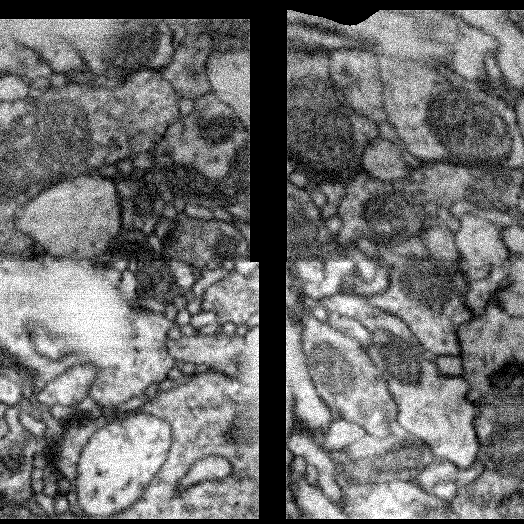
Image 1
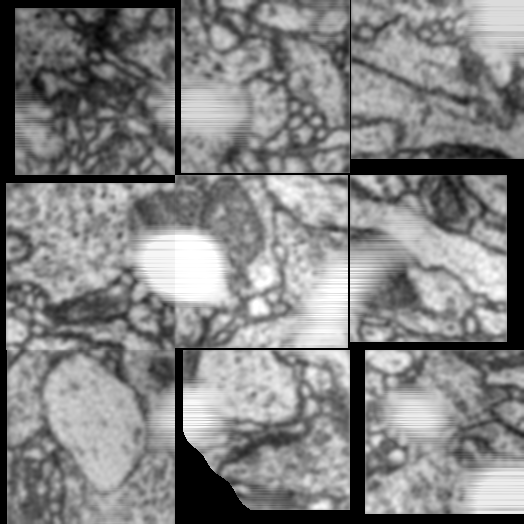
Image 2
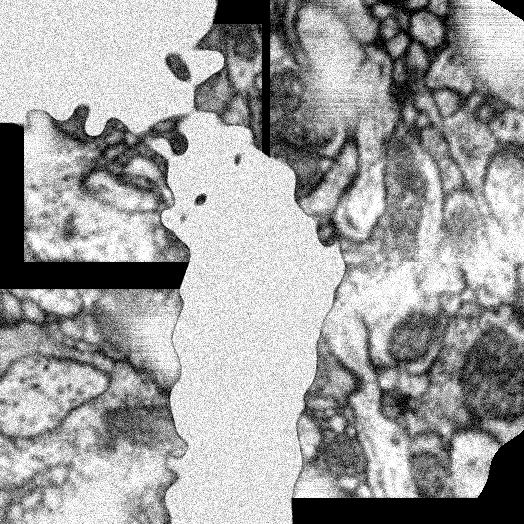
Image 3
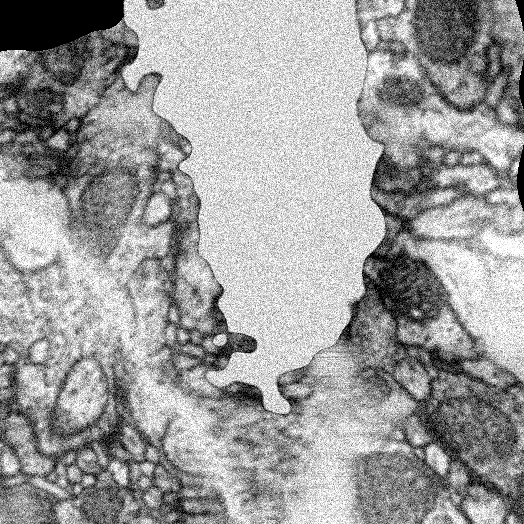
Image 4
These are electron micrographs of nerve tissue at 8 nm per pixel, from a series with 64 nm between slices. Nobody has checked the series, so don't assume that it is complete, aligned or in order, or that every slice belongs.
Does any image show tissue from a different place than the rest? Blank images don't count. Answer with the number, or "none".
none

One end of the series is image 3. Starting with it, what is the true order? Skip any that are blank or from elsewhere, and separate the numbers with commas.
3, 1, 4, 2

